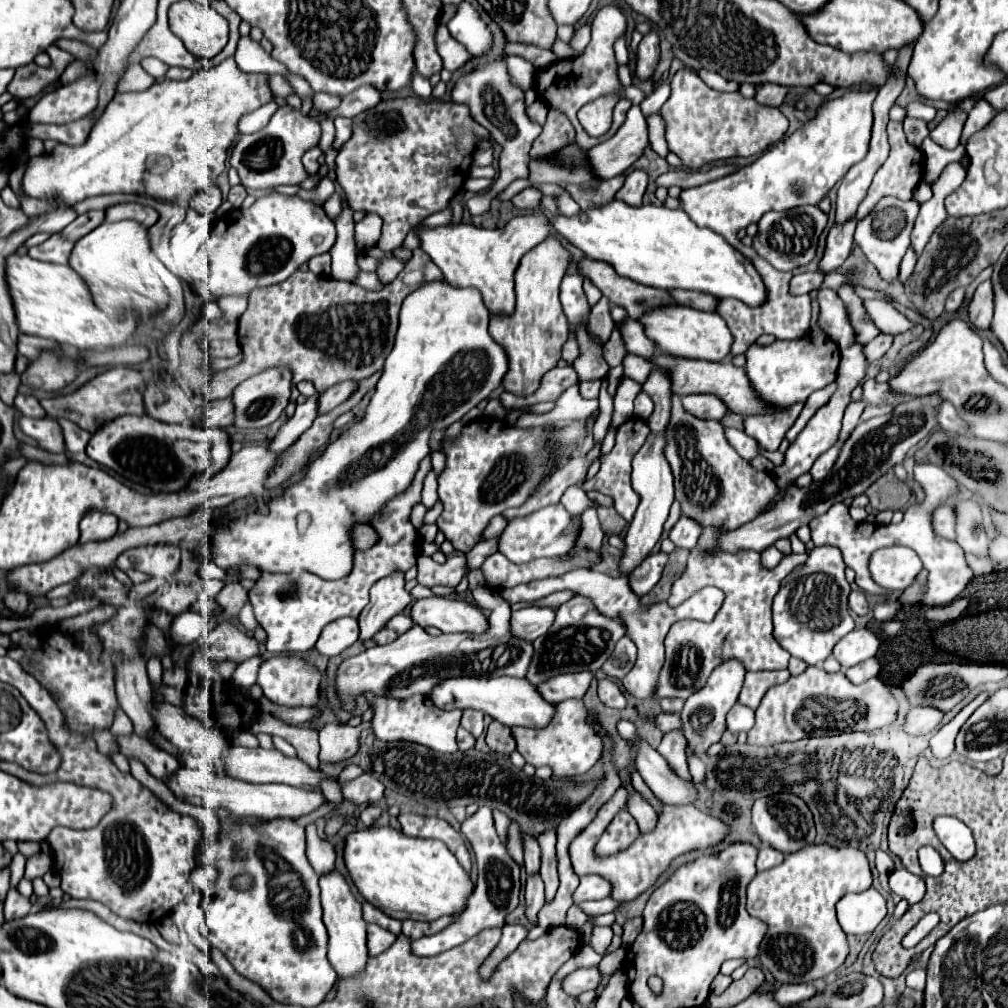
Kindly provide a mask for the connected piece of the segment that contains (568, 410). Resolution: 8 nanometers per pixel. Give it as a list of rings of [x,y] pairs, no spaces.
[[[577,387],[567,389],[559,399],[557,399],[557,407],[549,413],[538,415],[535,413],[523,414],[515,423],[516,428],[527,429],[537,427],[538,425],[553,425],[553,423],[563,423],[563,421],[571,421],[571,419],[587,419],[595,409],[597,409],[599,401],[585,401],[579,395]]]

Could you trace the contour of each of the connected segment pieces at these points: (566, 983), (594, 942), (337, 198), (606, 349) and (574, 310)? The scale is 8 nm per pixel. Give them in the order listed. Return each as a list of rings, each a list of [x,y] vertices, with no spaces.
[[[589,967],[589,969],[577,969],[573,973],[569,973],[563,981],[561,981],[561,987],[567,995],[573,995],[577,997],[579,993],[583,991],[591,991],[599,985],[601,981],[601,975],[599,975],[599,969],[597,967]]]
[[[595,927],[593,935],[591,935],[591,947],[603,955],[605,949],[611,945],[611,939],[613,939],[613,929],[611,927]]]
[[[333,193],[333,195],[327,199],[327,203],[323,205],[323,209],[327,211],[327,215],[329,215],[331,219],[333,219],[335,215],[339,215],[341,207],[343,207],[343,199],[341,199],[341,195],[339,195],[339,193]]]
[[[613,329],[613,335],[611,339],[603,345],[603,357],[605,361],[609,363],[609,369],[617,367],[621,363],[621,355],[625,355],[625,347],[623,347],[623,341],[621,341],[621,335],[617,329]]]
[[[565,275],[559,285],[559,299],[563,305],[563,313],[569,319],[571,327],[579,321],[587,321],[589,307],[583,293],[583,277],[581,275]]]

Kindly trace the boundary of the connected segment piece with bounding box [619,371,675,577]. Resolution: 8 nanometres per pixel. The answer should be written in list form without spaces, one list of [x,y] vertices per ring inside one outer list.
[[[653,371],[649,375],[649,379],[641,385],[641,391],[647,393],[653,399],[655,411],[647,419],[647,423],[651,427],[649,441],[641,447],[641,451],[633,459],[631,483],[633,483],[633,489],[639,493],[641,503],[639,503],[639,507],[635,511],[633,521],[629,523],[629,529],[627,529],[627,535],[625,535],[625,549],[623,549],[623,555],[619,559],[619,571],[621,571],[623,577],[629,577],[643,563],[643,559],[649,557],[649,553],[657,545],[657,541],[661,539],[661,533],[663,533],[663,523],[667,521],[667,515],[669,515],[669,507],[671,507],[671,503],[675,499],[673,497],[675,495],[675,487],[673,487],[671,467],[669,467],[667,459],[663,459],[665,427],[667,427],[667,419],[671,415],[671,393],[673,393],[671,385],[667,383],[667,375],[663,375],[663,371]]]

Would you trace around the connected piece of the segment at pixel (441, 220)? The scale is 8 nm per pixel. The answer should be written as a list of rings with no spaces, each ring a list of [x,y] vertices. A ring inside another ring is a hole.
[[[447,207],[447,209],[441,211],[441,213],[429,215],[429,217],[421,223],[421,227],[439,227],[439,225],[445,225],[449,219],[451,219],[451,209]]]

